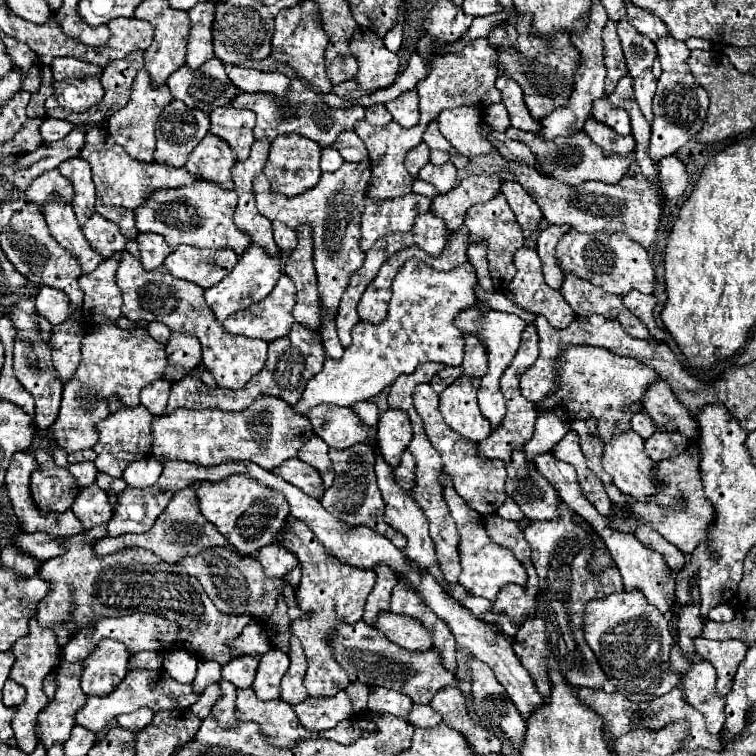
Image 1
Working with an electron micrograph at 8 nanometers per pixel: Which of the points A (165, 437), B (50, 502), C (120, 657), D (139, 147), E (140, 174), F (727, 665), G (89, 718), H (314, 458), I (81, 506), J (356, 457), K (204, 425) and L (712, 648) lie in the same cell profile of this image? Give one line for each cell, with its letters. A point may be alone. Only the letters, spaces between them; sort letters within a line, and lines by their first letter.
A K
B
C
D
E
F L
G
H
I
J

